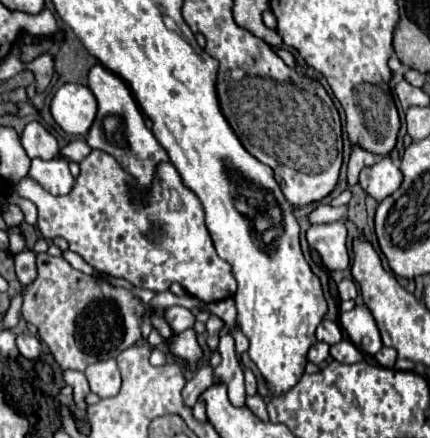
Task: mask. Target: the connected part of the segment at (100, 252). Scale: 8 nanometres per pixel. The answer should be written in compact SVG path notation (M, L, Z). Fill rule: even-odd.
M92 150L90 156L82 160L80 176L74 184L74 188L70 190L70 194L52 196L44 188L38 188L38 182L32 180L30 176L22 178L16 184L16 192L18 192L18 196L28 198L38 206L38 228L46 240L52 240L56 236L66 238L70 244L70 250L80 254L88 264L92 264L96 270L100 270L104 274L124 278L130 284L134 284L138 288L148 288L152 292L164 292L170 288L172 282L178 282L188 290L190 296L196 296L196 298L204 300L206 304L232 298L236 292L236 280L232 276L232 266L226 260L222 260L212 246L212 238L206 230L204 210L202 210L198 196L190 188L184 186L178 170L170 162L164 162L158 166L156 184L152 184L150 192L146 194L144 212L136 212L136 208L132 208L132 202L128 200L128 176L124 176L124 170L116 164L116 160L112 160L112 156L108 156L106 152L96 152L96 150ZM170 188L176 188L178 194L182 196L182 200L184 200L182 212L168 210L166 202L168 202Z

